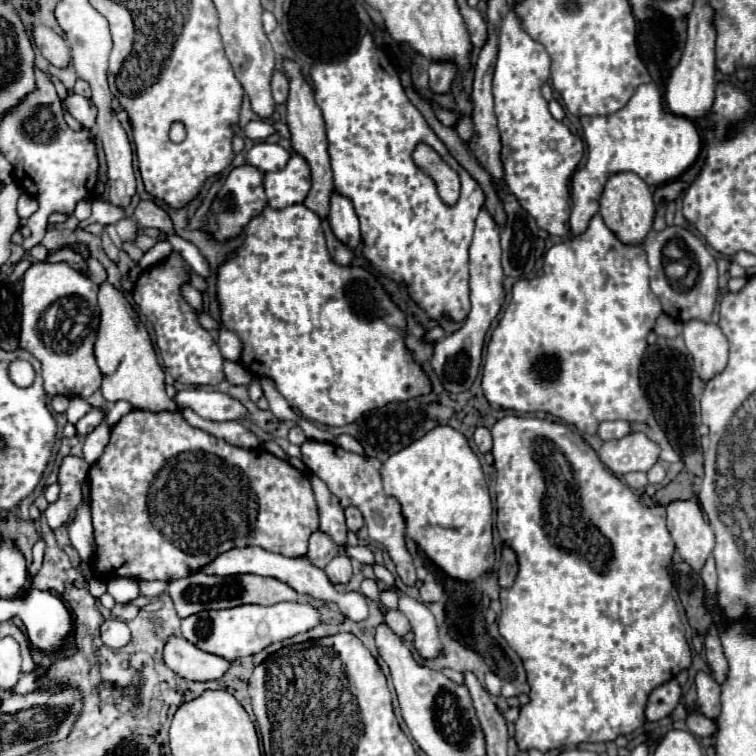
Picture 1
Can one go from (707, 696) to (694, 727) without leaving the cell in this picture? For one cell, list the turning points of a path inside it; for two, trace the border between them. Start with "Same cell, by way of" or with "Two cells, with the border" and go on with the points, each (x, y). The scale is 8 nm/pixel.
Two cells, with the border (696, 710), (700, 712), (700, 714), (703, 714), (705, 717), (715, 720)

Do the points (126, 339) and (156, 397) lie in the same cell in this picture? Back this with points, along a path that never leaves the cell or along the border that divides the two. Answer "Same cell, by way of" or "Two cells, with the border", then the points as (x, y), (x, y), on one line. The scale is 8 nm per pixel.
Same cell, by way of (135, 371)

